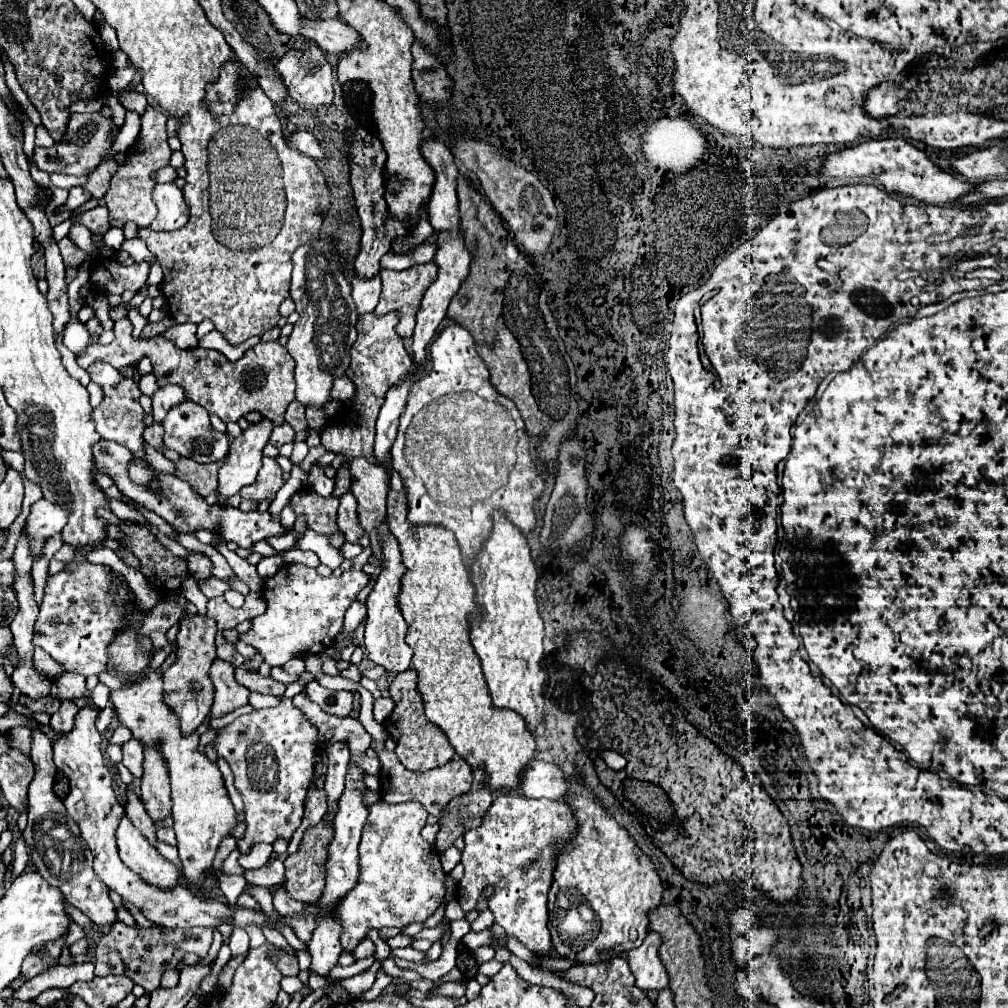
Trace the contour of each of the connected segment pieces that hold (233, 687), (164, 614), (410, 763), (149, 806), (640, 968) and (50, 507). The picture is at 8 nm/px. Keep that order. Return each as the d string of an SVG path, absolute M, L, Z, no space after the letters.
M216 659L214 665L210 667L210 679L216 687L216 693L214 693L214 703L212 703L208 721L218 719L238 707L248 705L250 691L236 681L234 665L230 661Z
M160 601L152 609L152 613L144 619L140 633L148 635L154 643L154 649L156 649L152 663L150 663L152 669L160 667L164 663L164 659L172 653L170 643L166 641L166 631L180 619L180 615L182 615L182 609L174 601Z
M406 669L406 671L396 675L396 679L390 685L390 695L396 701L396 709L392 711L392 717L386 719L384 727L398 741L396 755L406 769L410 769L410 771L430 771L430 769L436 769L436 767L444 765L446 761L450 761L454 757L454 749L450 747L446 735L434 723L430 723L426 719L422 695L418 691L416 681L418 681L418 677L416 677L414 669Z
M144 751L144 775L140 779L140 793L146 813L154 823L160 823L172 815L166 761L162 755L158 755L158 751Z
M648 933L644 943L632 951L628 951L628 963L632 969L632 975L636 979L636 985L642 991L648 989L664 989L668 987L668 975L666 975L666 967L662 967L662 959L658 955L658 947L660 947L662 937L658 933Z
M40 499L30 507L30 515L28 515L24 533L28 537L30 555L34 561L44 557L46 539L58 535L66 523L68 523L66 513L58 505L50 503L46 499Z

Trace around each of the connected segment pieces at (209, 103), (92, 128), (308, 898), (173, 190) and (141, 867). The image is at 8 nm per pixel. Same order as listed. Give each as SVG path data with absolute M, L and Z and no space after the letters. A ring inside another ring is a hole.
M230 59L222 63L220 77L206 87L206 107L210 115L222 117L232 115L238 99L246 95L248 87L258 87L258 75L250 73L244 63L238 59Z
M102 111L96 113L72 113L70 123L66 125L66 135L62 143L56 143L50 149L36 147L34 149L34 163L46 171L46 173L66 173L66 175L88 175L92 173L100 161L110 153L116 139L112 117L104 117ZM52 155L58 161L52 165L46 165L46 157Z
M320 821L316 827L304 833L298 851L286 857L284 887L292 899L306 905L312 905L320 899L324 887L326 847L330 843L330 837L332 825L324 825L324 821Z
M164 183L154 187L154 203L158 207L158 217L152 221L154 229L158 231L174 231L186 225L188 221L188 207L182 195L182 189L176 183Z
M122 817L116 829L116 841L124 865L140 875L144 883L158 889L176 887L180 883L178 867L164 859L126 817Z

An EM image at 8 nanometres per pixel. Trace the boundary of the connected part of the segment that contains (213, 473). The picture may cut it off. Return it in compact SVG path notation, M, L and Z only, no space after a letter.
M180 459L176 463L176 477L190 483L202 497L206 497L218 487L218 467L222 467L222 461L194 463L192 459Z

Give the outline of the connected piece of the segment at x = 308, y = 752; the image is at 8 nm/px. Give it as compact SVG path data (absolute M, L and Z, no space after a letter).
M284 699L280 707L256 709L238 717L218 731L216 753L222 755L232 773L234 785L242 793L246 813L246 837L238 841L242 853L254 843L274 843L278 837L290 839L304 817L304 799L314 785L318 757L318 727L304 713Z

